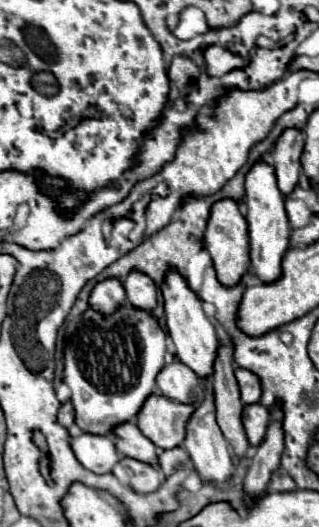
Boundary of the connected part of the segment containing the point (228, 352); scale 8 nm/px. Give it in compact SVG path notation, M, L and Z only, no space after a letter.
M228 337L228 343L220 343L216 361L214 361L214 373L212 373L212 385L216 395L216 417L218 425L228 439L234 457L242 459L248 449L248 439L242 427L242 399L240 399L240 387L234 377L234 343Z

